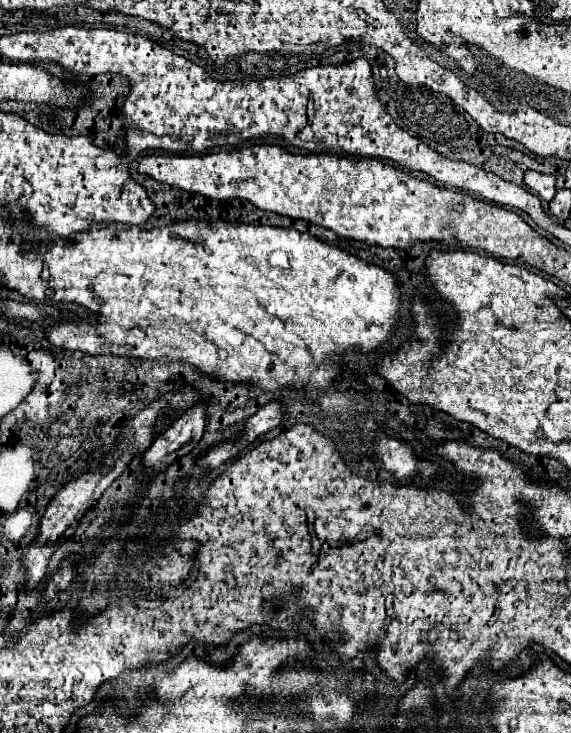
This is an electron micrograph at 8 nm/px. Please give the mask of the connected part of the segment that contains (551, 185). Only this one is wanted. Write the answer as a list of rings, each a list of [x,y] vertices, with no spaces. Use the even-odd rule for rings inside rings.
[[[527,171],[525,173],[525,185],[531,187],[533,191],[537,191],[539,197],[543,197],[545,201],[551,201],[555,195],[555,177],[553,175],[543,175],[537,171]]]

